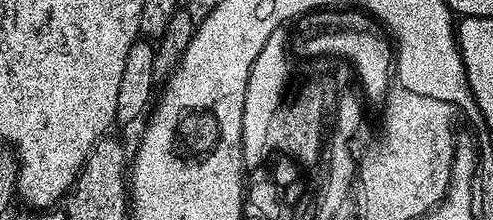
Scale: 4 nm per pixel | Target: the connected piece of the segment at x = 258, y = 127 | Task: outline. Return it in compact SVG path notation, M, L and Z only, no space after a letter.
M278 27L269 35L265 45L257 55L250 70L249 82L246 85L244 112L241 119L241 145L244 168L255 169L263 164L271 147L271 127L273 117L285 101L285 85L290 80L290 59L287 51L289 33Z

